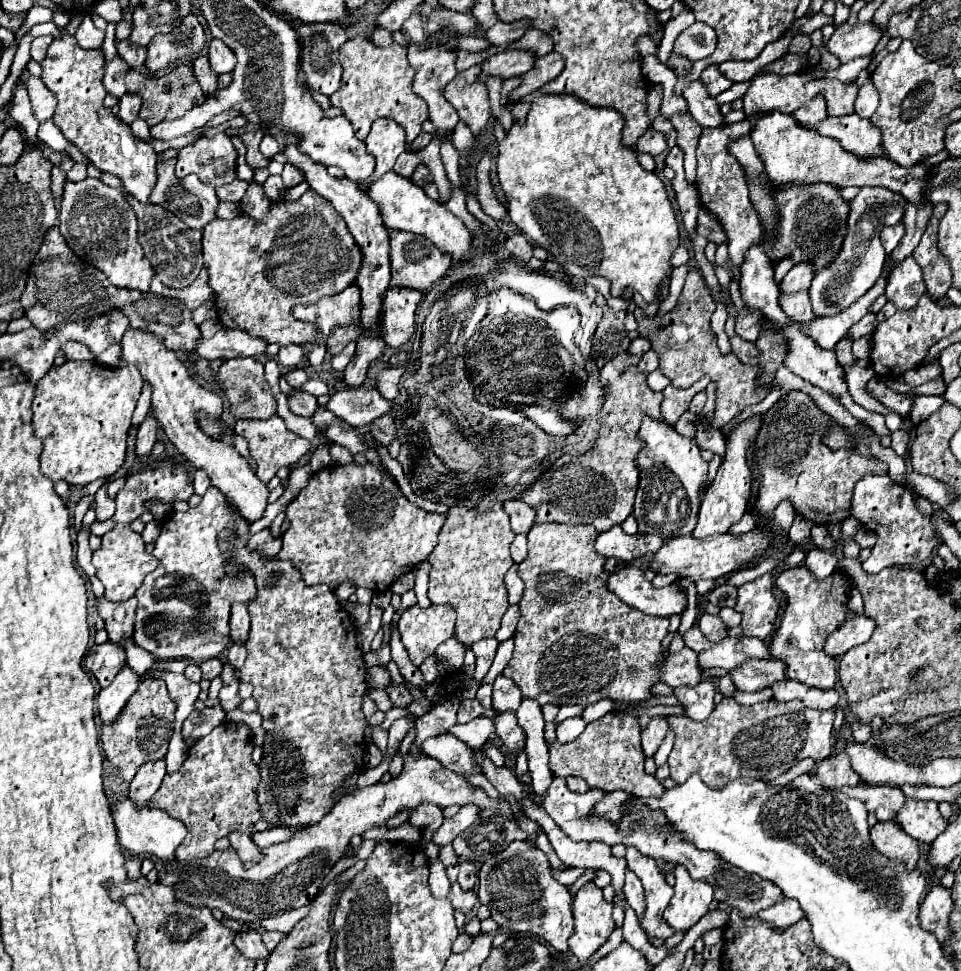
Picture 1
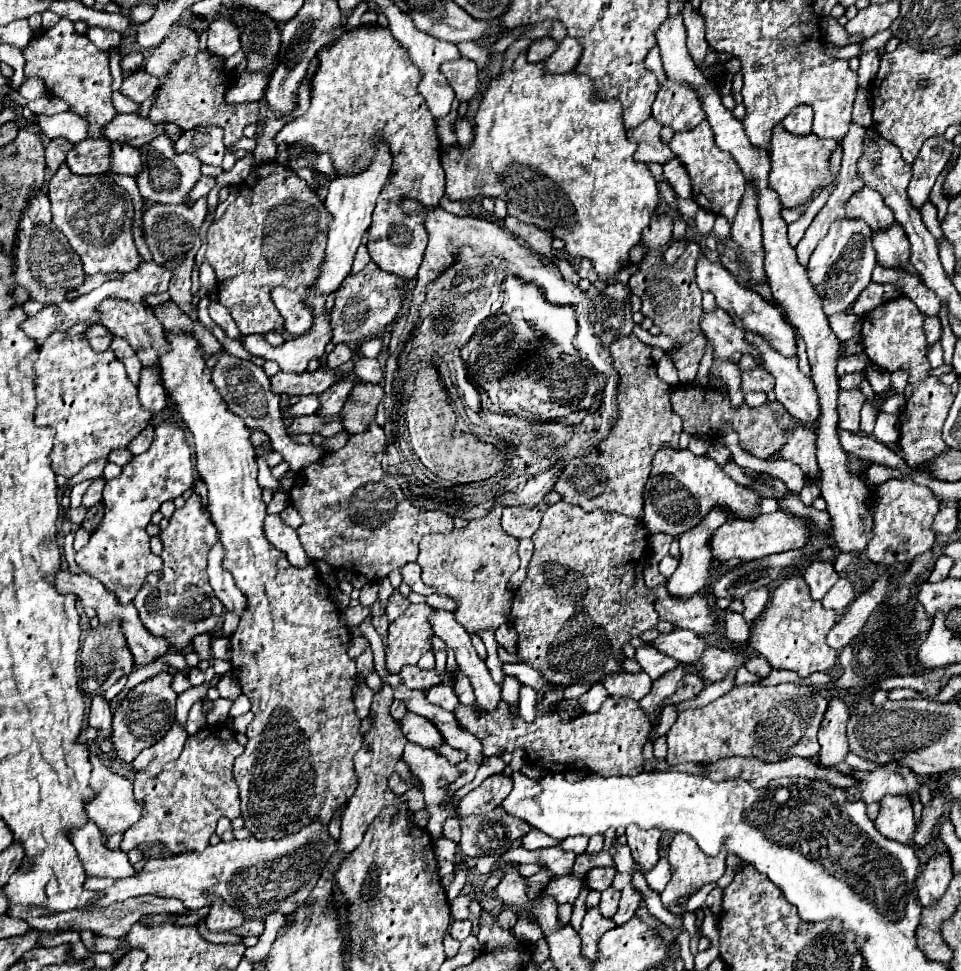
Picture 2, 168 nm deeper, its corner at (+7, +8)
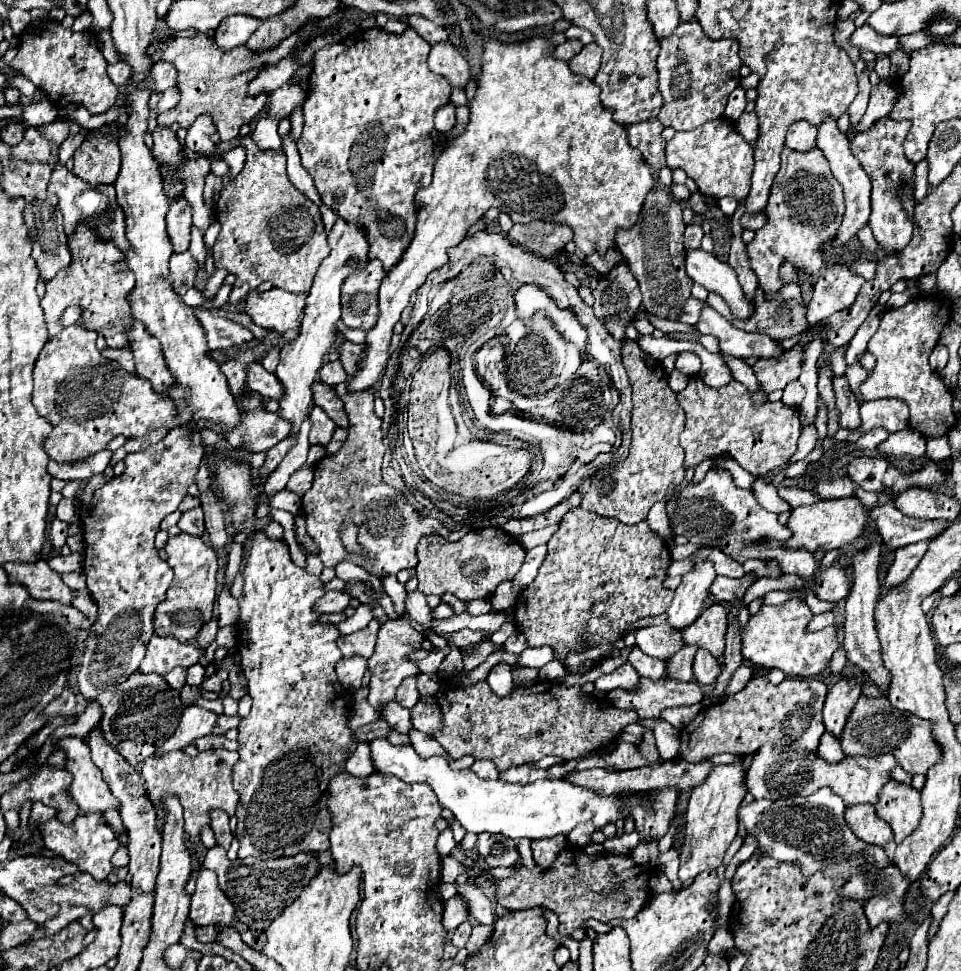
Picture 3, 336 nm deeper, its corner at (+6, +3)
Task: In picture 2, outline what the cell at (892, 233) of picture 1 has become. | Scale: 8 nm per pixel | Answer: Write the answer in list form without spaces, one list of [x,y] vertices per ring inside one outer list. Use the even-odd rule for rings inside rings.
[[[864,186],[848,200],[846,216],[864,218],[870,226],[876,224],[876,230],[886,230],[896,222],[892,210],[884,204],[884,200],[880,200],[880,194],[876,194],[868,186]]]

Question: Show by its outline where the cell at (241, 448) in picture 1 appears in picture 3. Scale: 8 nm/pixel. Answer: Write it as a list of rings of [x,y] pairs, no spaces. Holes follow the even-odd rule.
[[[279,491],[273,499],[269,499],[269,505],[275,507],[275,509],[283,509],[283,511],[289,511],[291,515],[297,515],[299,513],[299,503],[301,503],[301,497],[293,495],[291,491]],[[297,503],[297,509],[293,509]]]

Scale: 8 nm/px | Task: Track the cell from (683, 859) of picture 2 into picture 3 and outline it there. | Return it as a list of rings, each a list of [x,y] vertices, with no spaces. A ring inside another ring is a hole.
[[[739,759],[729,765],[711,767],[707,779],[693,789],[687,807],[687,829],[685,829],[683,851],[679,855],[681,881],[695,879],[707,867],[719,867],[723,863],[723,855],[737,835],[737,809],[743,803],[745,795],[749,793],[745,785],[745,777],[747,773],[743,767],[743,759]]]

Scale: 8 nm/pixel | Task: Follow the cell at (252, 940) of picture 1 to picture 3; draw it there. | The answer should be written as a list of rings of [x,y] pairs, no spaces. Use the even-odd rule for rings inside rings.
[[[195,849],[191,851],[191,865],[199,873],[195,891],[191,895],[191,921],[195,925],[233,925],[235,907],[221,891],[217,875],[209,869],[203,869]]]

